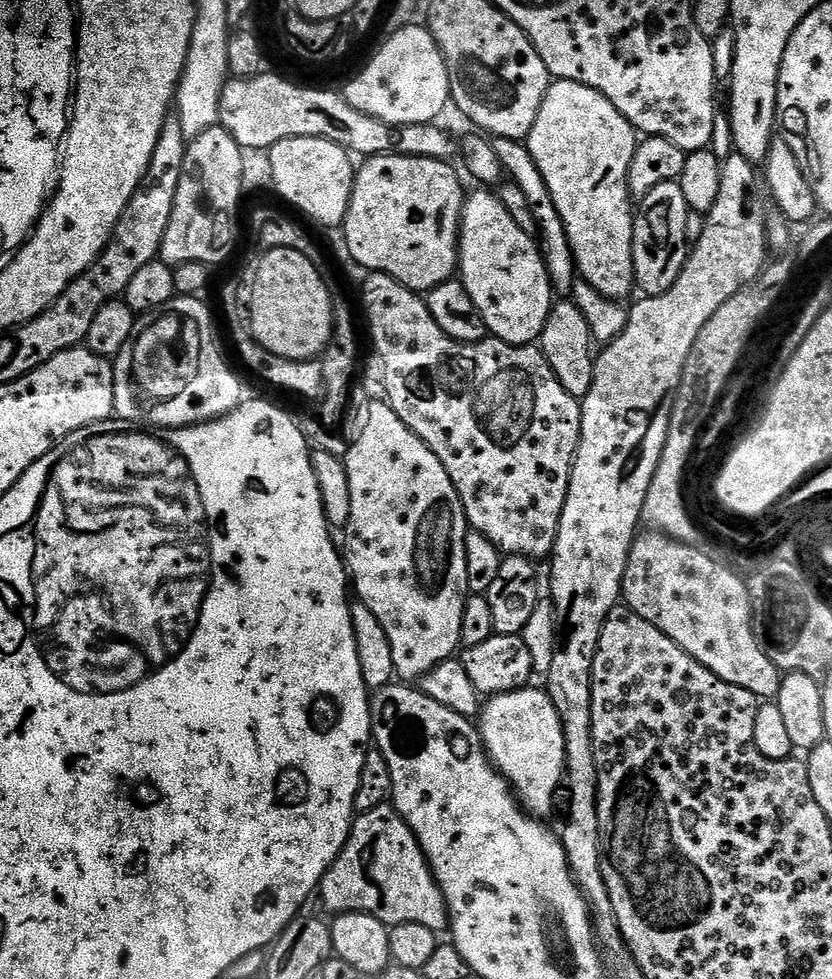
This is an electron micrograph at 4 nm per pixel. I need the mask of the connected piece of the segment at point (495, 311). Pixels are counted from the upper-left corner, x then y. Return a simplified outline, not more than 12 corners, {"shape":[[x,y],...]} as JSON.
{"shape":[[467,193],[458,276],[489,333],[535,345],[552,312],[539,243]]}

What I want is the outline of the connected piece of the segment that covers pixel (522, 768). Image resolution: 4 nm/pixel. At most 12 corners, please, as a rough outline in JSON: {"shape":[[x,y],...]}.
{"shape":[[543,687],[478,713],[488,759],[533,818],[566,780],[566,738]]}

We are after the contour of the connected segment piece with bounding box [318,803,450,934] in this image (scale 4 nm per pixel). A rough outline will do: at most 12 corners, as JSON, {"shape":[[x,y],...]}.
{"shape":[[391,803],[361,812],[318,900],[449,931],[444,895]]}

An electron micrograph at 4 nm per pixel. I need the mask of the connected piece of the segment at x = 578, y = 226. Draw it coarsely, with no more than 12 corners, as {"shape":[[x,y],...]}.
{"shape":[[553,79],[526,143],[579,279],[634,292],[636,129]]}

